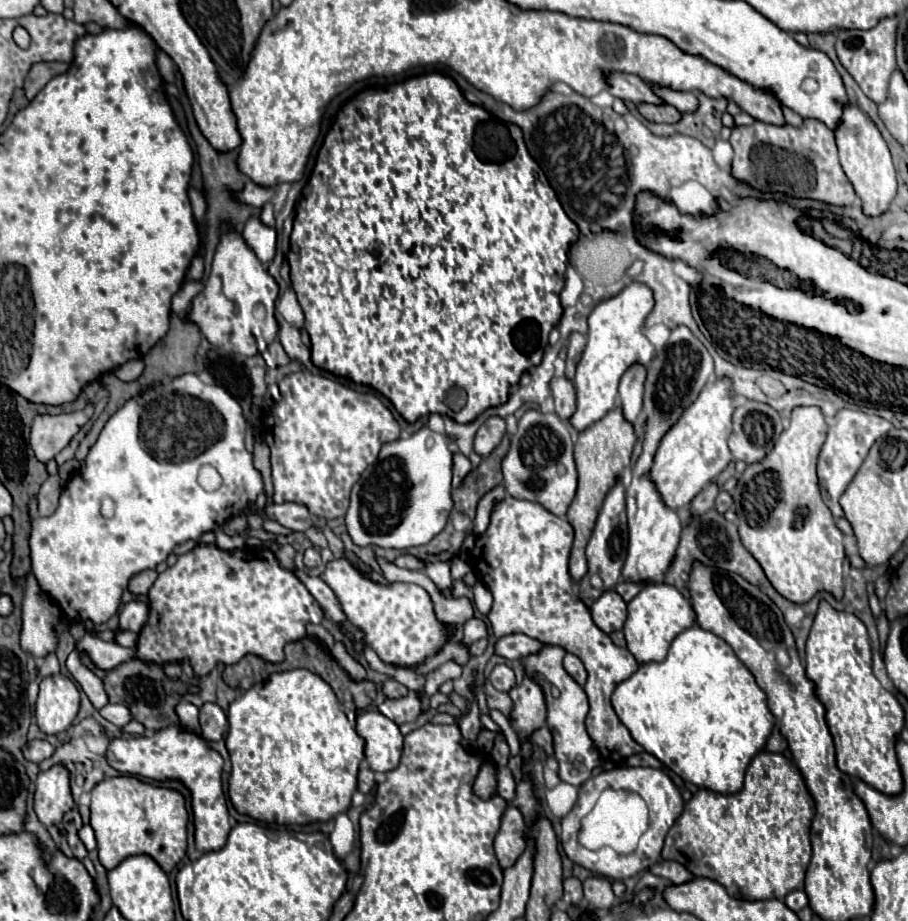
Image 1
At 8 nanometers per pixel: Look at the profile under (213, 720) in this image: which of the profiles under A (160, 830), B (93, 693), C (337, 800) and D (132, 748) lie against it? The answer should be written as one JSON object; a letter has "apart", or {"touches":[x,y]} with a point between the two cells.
{"A":"apart","B":"apart","C":{"touches":[227,726]},"D":{"touches":[203,737]}}

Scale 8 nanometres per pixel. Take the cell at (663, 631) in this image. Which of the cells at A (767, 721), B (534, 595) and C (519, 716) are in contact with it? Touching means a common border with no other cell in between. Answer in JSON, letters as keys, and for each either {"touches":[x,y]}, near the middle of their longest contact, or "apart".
{"A":{"touches":[669,646]},"B":{"touches":[632,655]},"C":"apart"}

